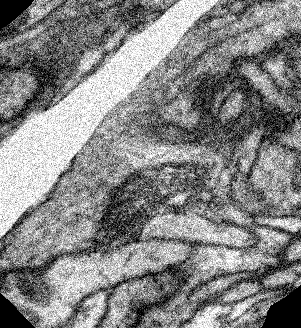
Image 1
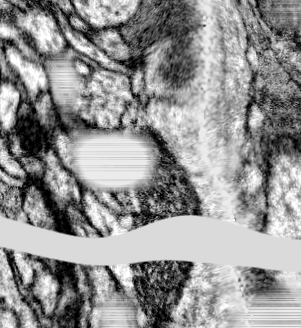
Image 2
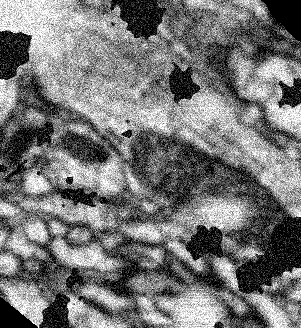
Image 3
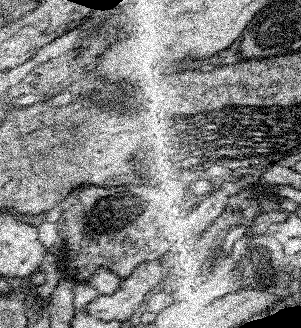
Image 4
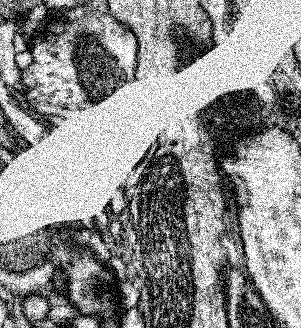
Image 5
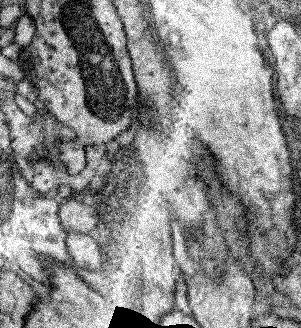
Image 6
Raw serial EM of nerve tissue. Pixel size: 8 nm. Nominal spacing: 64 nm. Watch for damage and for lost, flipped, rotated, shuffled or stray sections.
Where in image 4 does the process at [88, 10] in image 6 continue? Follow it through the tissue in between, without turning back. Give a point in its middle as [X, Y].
[115, 225]

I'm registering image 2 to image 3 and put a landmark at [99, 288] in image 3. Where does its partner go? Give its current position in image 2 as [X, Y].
[20, 195]

